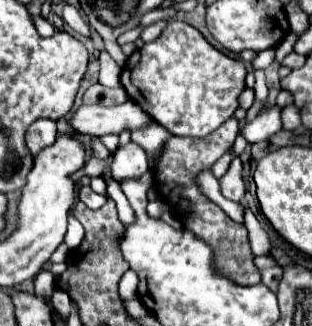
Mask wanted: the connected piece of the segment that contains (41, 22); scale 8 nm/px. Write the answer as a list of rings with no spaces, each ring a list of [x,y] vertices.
[[[32,16],[32,20],[38,30],[40,36],[42,37],[51,37],[55,33],[55,28],[42,16]]]

